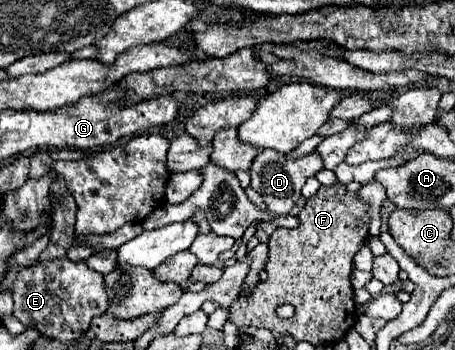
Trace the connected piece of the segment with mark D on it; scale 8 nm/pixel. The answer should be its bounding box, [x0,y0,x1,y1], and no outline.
[250,149,322,215]

